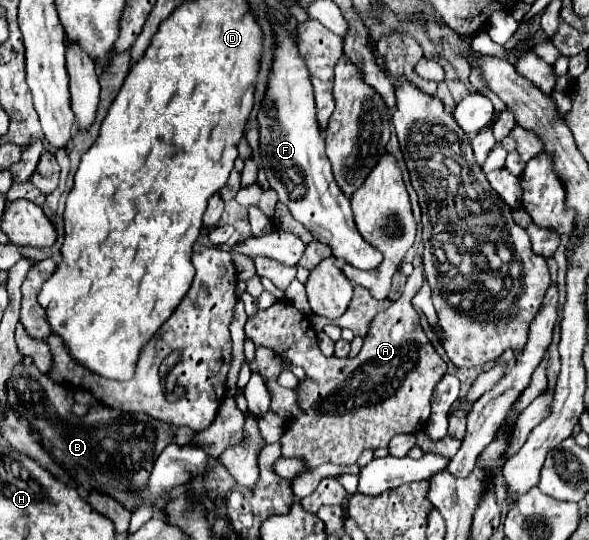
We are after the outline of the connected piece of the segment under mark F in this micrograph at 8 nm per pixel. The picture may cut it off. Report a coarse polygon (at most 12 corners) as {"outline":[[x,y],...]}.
{"outline":[[282,28],[258,112],[270,186],[316,240],[370,270]]}

